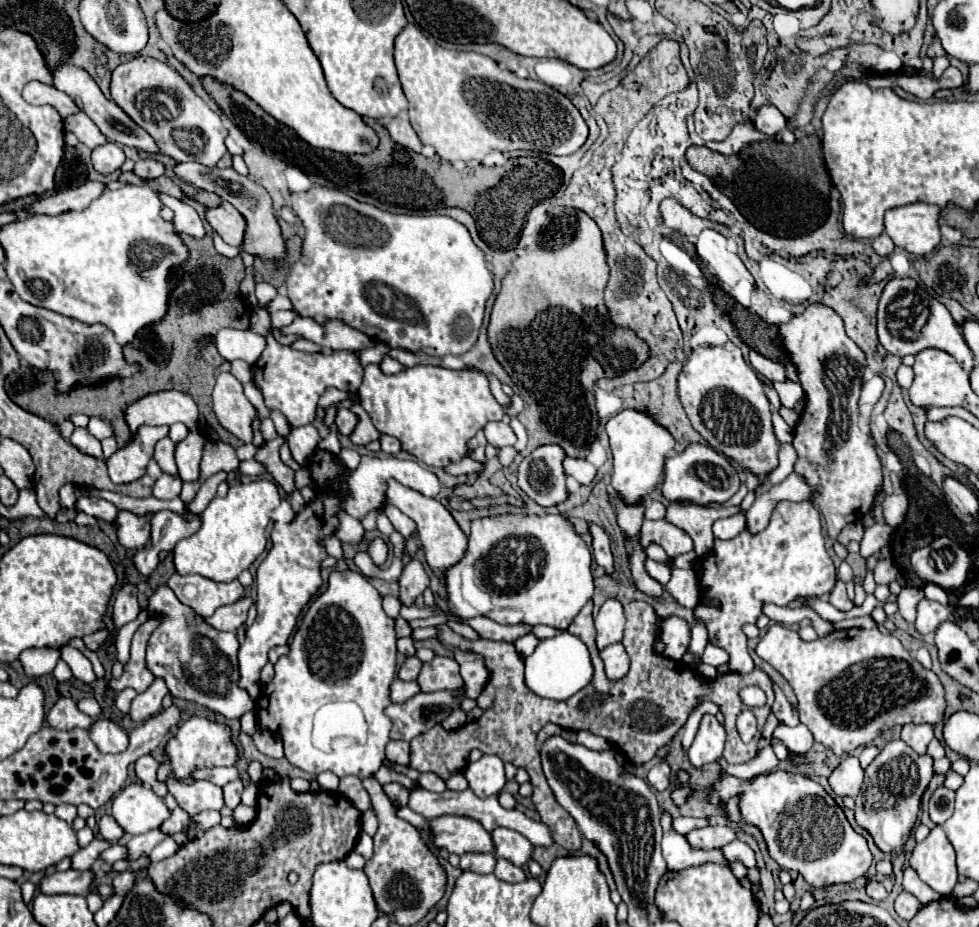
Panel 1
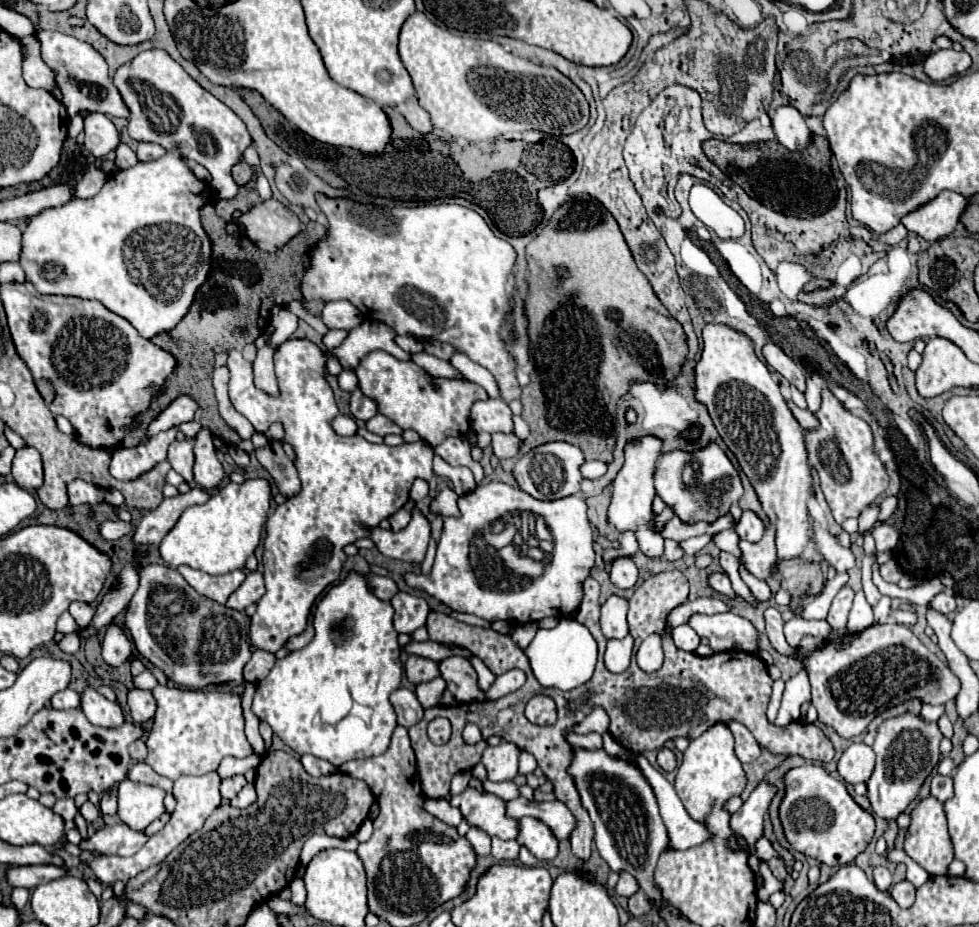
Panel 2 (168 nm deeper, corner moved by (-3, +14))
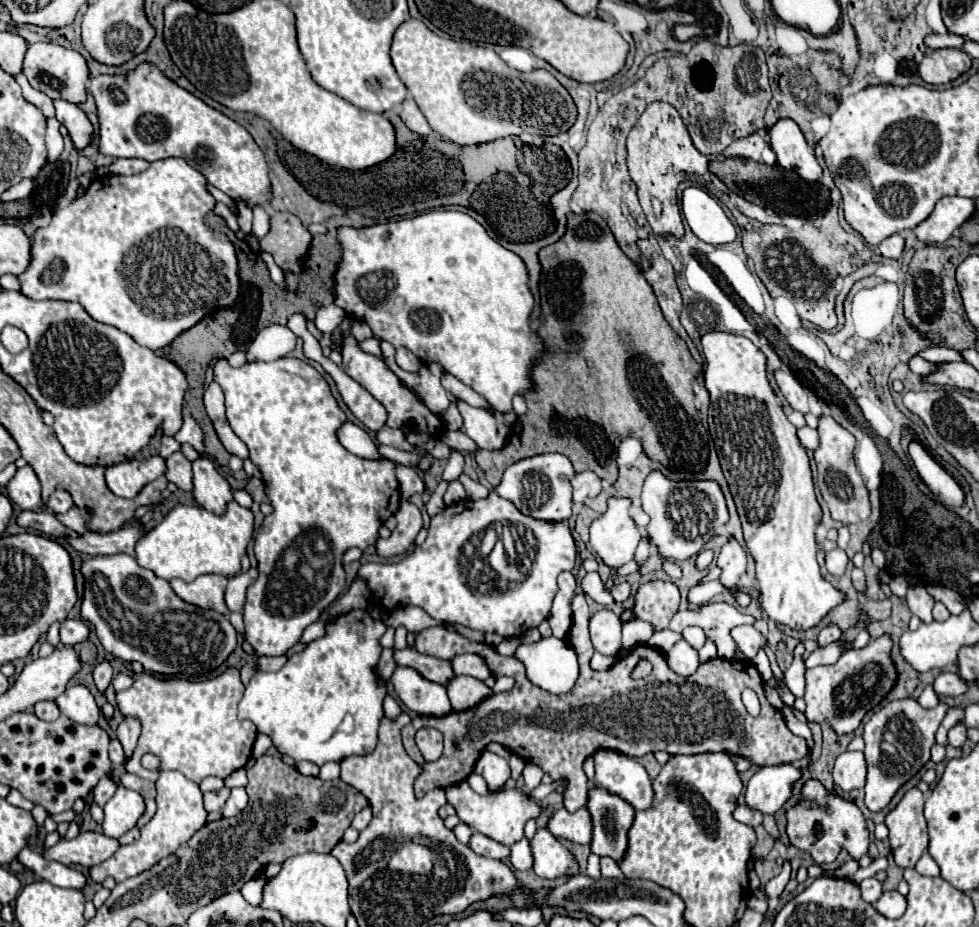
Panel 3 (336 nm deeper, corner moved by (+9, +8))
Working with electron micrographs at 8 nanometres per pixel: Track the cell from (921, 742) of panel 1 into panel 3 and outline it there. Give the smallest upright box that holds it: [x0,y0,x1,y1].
[918,686,940,708]

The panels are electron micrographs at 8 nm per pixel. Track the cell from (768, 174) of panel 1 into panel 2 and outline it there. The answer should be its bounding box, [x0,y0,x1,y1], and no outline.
[704,136,836,218]

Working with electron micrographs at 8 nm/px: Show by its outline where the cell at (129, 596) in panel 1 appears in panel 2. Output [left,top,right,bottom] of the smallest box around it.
[102,626,132,668]

